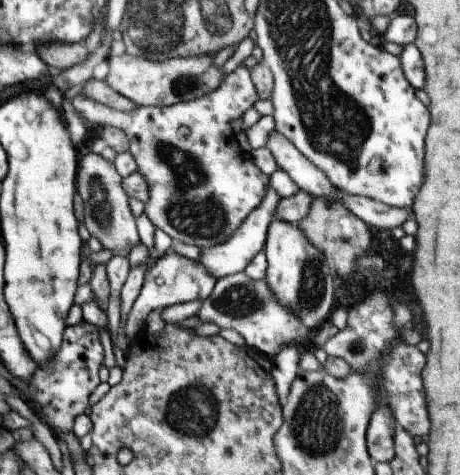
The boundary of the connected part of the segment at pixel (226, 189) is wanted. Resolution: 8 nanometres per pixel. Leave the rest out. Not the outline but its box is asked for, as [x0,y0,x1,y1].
[71,65,269,249]

